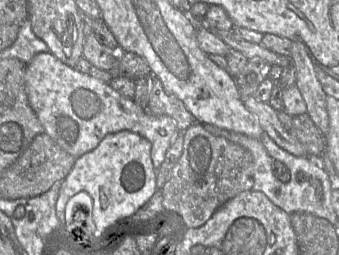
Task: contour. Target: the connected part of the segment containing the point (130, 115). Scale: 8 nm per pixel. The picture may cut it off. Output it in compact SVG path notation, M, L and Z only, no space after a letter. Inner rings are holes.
M51 52L36 54L27 63L25 89L29 104L44 132L74 157L95 149L106 135L128 130L150 141L152 164L157 169L179 132L173 118L150 113L133 99L122 96L109 83L68 66Z

